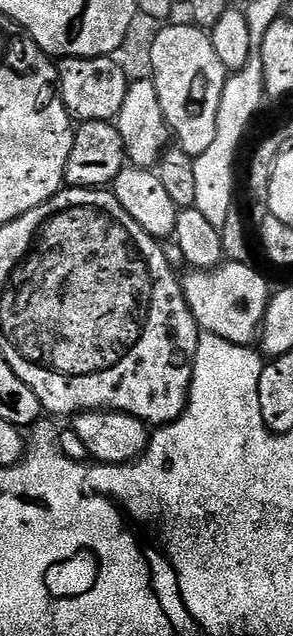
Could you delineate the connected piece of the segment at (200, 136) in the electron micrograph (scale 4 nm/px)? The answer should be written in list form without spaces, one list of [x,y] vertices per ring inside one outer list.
[[[187,21],[174,23],[160,26],[157,41],[153,41],[151,79],[157,89],[157,97],[161,97],[161,109],[165,113],[165,121],[174,142],[185,153],[196,156],[205,153],[205,149],[213,145],[213,137],[217,137],[217,113],[221,109],[221,97],[229,72],[223,68],[221,61],[217,58],[211,36],[204,28],[194,26]]]

